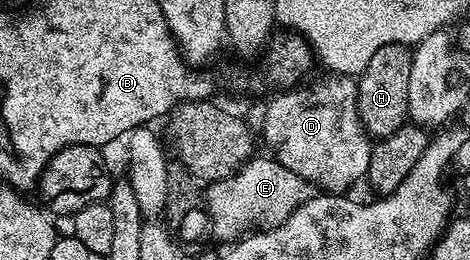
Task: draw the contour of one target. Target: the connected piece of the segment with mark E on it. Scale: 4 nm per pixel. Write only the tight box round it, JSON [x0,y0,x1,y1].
[183,155,317,243]

